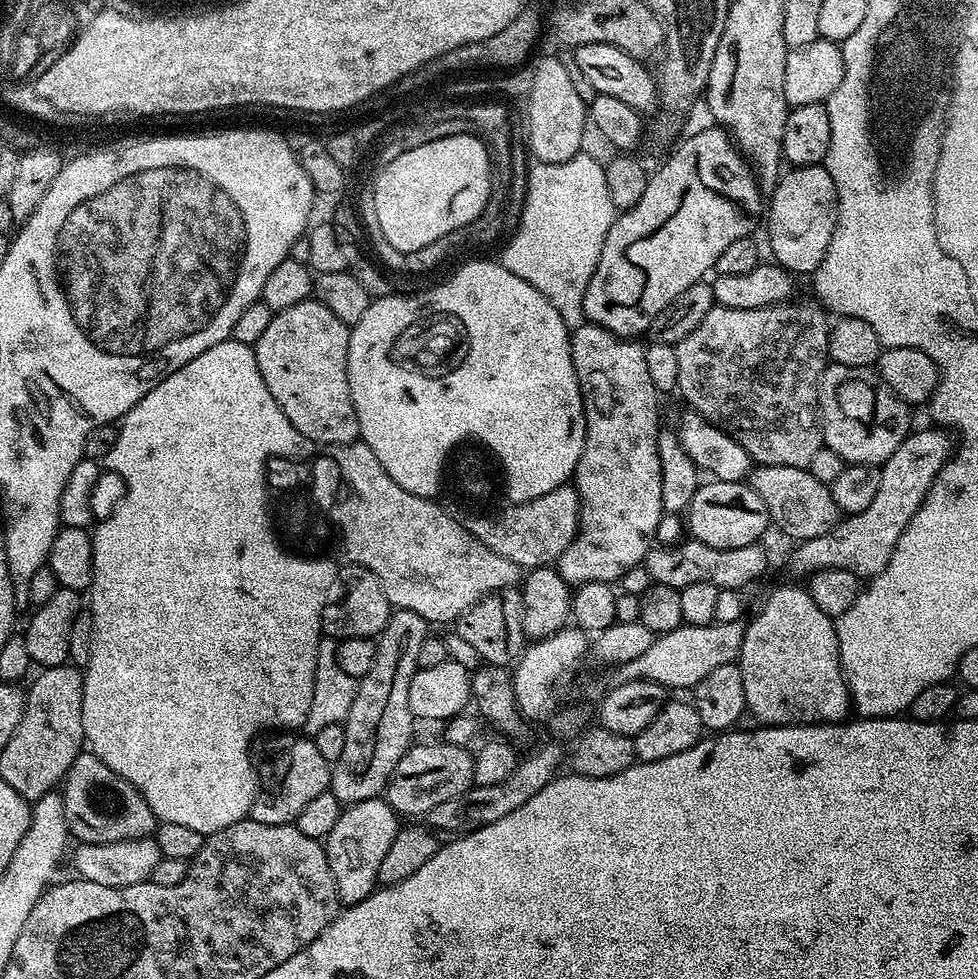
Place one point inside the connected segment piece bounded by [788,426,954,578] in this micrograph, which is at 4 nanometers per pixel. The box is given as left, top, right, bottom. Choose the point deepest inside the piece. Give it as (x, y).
(863, 544)

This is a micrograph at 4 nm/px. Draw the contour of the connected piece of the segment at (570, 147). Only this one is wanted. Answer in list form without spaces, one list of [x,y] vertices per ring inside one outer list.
[[[544,56],[534,65],[528,98],[527,147],[531,155],[541,164],[566,162],[582,152],[580,143],[584,140],[584,111],[586,105],[578,98],[571,81],[571,71],[556,56]]]

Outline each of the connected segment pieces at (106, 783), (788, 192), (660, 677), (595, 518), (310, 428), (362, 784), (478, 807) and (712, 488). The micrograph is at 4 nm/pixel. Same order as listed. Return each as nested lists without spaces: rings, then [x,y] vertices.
[[[90,750],[81,751],[74,758],[62,781],[62,795],[66,806],[68,831],[77,836],[80,844],[122,842],[130,838],[152,836],[158,827],[154,810],[146,798],[126,778],[122,778]]]
[[[811,164],[810,166],[802,166],[801,168],[792,166],[777,180],[776,187],[771,189],[770,196],[772,196],[772,201],[768,204],[768,244],[772,247],[771,259],[779,264],[781,268],[786,268],[793,274],[799,274],[799,272],[815,273],[819,269],[822,258],[828,254],[828,247],[832,241],[832,236],[836,232],[836,183],[834,182],[834,178],[830,178],[828,169],[824,164]]]
[[[743,619],[721,624],[713,622],[706,626],[690,626],[683,623],[679,628],[657,635],[656,641],[650,646],[650,650],[646,650],[646,654],[638,654],[638,658],[619,665],[619,679],[649,680],[661,684],[665,690],[695,689],[696,684],[702,682],[706,674],[710,674],[710,670],[718,670],[718,666],[726,666],[739,657],[745,627]]]
[[[585,322],[580,328],[573,328],[570,332],[572,342],[572,365],[576,371],[578,378],[578,386],[580,393],[584,399],[584,417],[586,418],[586,434],[584,435],[584,449],[580,455],[580,461],[576,463],[576,471],[574,473],[574,487],[576,493],[580,495],[580,531],[576,533],[574,542],[570,542],[570,546],[566,546],[566,550],[560,556],[558,561],[558,571],[562,574],[562,578],[570,586],[579,586],[586,582],[606,582],[612,584],[619,581],[637,566],[645,563],[645,556],[657,543],[656,531],[658,530],[658,522],[665,516],[665,510],[662,506],[662,466],[658,458],[658,438],[662,431],[660,425],[660,408],[656,405],[658,393],[654,382],[650,382],[650,370],[646,370],[646,354],[644,353],[645,345],[637,342],[632,338],[616,336],[610,330],[606,330],[602,326],[591,322]]]
[[[309,298],[298,302],[298,306],[290,306],[275,313],[270,327],[254,346],[258,370],[262,374],[262,382],[266,382],[266,390],[274,394],[274,402],[282,406],[286,418],[290,418],[293,426],[316,446],[355,444],[360,440],[360,427],[348,381],[349,335],[349,325],[330,314],[330,310],[326,310],[326,306],[322,306],[319,300]]]
[[[401,608],[393,611],[387,626],[376,640],[374,667],[357,683],[354,706],[350,706],[350,714],[343,723],[346,746],[342,749],[342,758],[335,760],[332,768],[330,790],[340,799],[341,805],[377,799],[387,789],[394,766],[398,766],[413,743],[410,678],[414,678],[417,670],[418,650],[429,635],[428,621]]]
[[[544,744],[541,748],[534,749],[525,760],[523,757],[517,763],[514,774],[510,774],[510,778],[506,778],[504,784],[473,786],[454,798],[446,798],[446,802],[438,802],[438,806],[434,806],[434,810],[426,813],[427,827],[440,834],[443,832],[467,834],[490,826],[494,822],[506,818],[506,814],[514,814],[514,810],[518,810],[518,806],[526,806],[526,802],[530,802],[530,798],[534,798],[534,794],[541,792],[551,780],[557,779],[558,773],[561,771],[561,769],[559,770],[560,763],[563,760],[565,763],[566,748],[560,744]]]
[[[713,480],[701,483],[700,489],[694,494],[686,513],[686,528],[691,539],[705,543],[706,546],[730,550],[734,547],[750,546],[761,539],[759,537],[770,528],[768,507],[762,498],[752,489],[751,483],[738,480]]]

